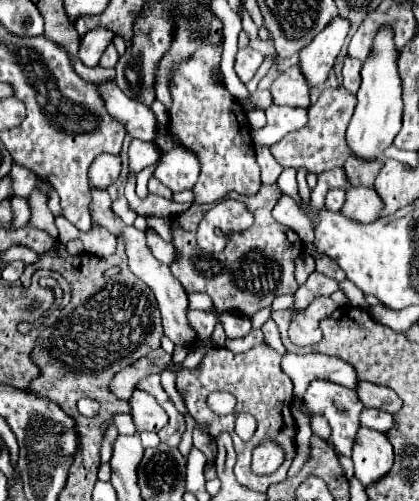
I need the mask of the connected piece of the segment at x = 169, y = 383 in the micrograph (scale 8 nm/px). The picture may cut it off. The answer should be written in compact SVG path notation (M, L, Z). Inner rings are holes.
M165 369L165 371L161 373L161 385L163 385L165 391L169 393L171 401L175 403L175 407L177 407L181 413L187 413L187 407L183 405L181 397L177 395L177 389L175 389L175 377L177 377L177 373L179 373L179 369Z

